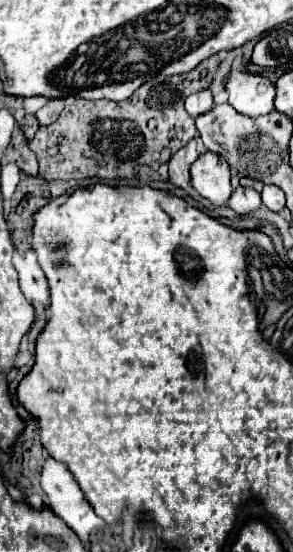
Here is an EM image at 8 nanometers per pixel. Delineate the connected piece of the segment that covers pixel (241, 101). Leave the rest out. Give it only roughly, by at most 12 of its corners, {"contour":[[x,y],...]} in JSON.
{"contour":[[231,69],[229,103],[243,115],[275,109],[275,85],[263,75]]}

